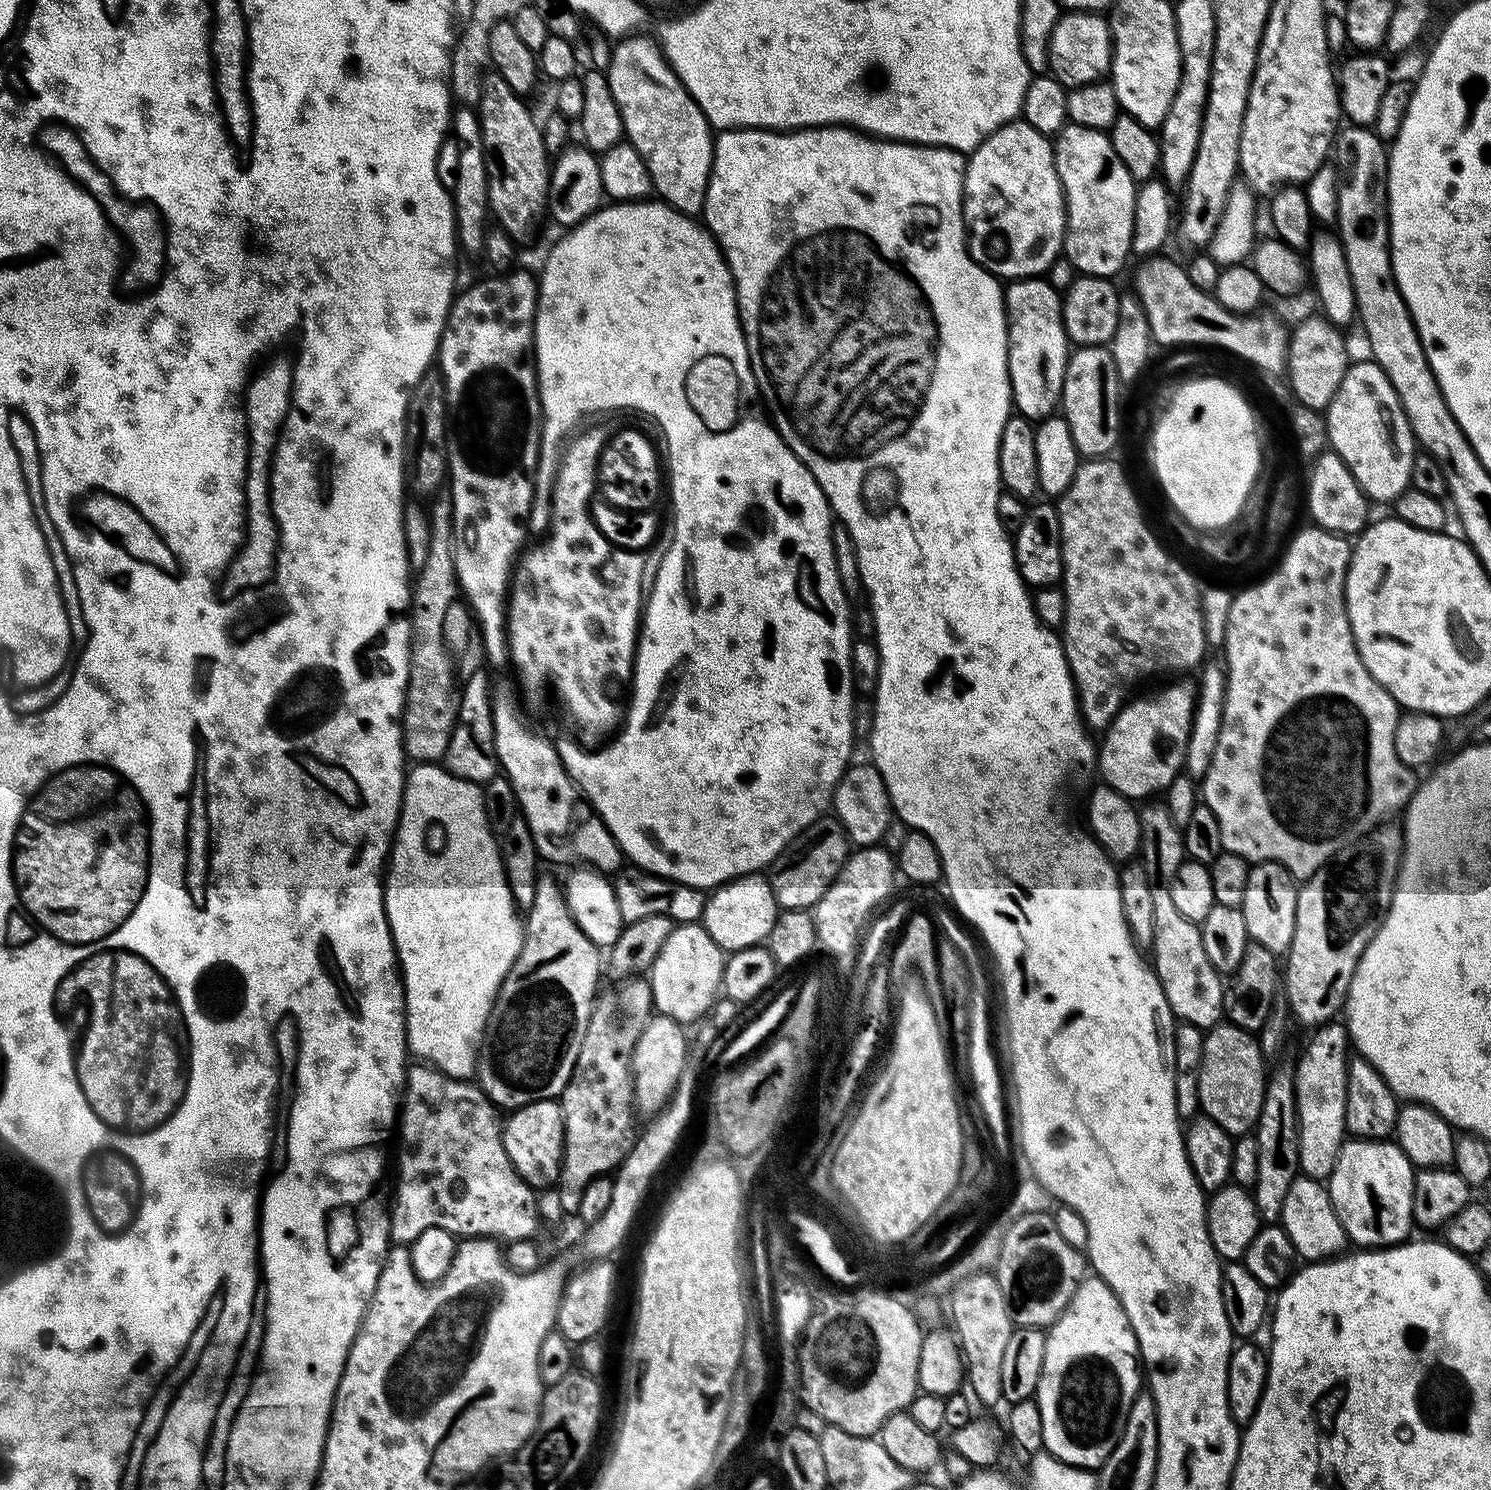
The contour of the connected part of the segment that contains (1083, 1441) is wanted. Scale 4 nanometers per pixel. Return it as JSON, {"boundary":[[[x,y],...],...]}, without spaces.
{"boundary":[[[1089,1275],[1078,1286],[1068,1308],[1046,1332],[1046,1362],[1042,1362],[1042,1378],[1034,1397],[1038,1410],[1042,1410],[1043,1451],[1049,1452],[1075,1468],[1099,1469],[1104,1459],[1112,1453],[1124,1429],[1126,1414],[1142,1384],[1136,1381],[1136,1367],[1142,1361],[1136,1347],[1136,1335],[1128,1325],[1124,1307],[1099,1276]]]}

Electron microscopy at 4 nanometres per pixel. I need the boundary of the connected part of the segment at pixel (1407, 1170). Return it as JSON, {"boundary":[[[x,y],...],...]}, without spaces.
{"boundary":[[[1349,1139],[1340,1145],[1336,1156],[1336,1165],[1326,1181],[1328,1196],[1332,1199],[1332,1208],[1338,1214],[1338,1220],[1348,1234],[1356,1232],[1360,1235],[1361,1245],[1391,1246],[1409,1239],[1408,1231],[1414,1228],[1412,1219],[1412,1199],[1414,1198],[1414,1182],[1416,1172],[1410,1158],[1400,1149],[1399,1144],[1391,1139],[1361,1140]]]}

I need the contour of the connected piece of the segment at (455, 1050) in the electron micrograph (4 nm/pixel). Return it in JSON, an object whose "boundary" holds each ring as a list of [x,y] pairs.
{"boundary":[[[420,762],[416,768],[407,773],[404,778],[404,797],[400,807],[400,821],[396,824],[396,839],[392,841],[390,853],[391,863],[396,863],[396,872],[384,876],[384,913],[388,919],[388,928],[392,931],[392,943],[394,945],[394,956],[402,969],[402,979],[404,981],[404,1030],[408,1034],[408,1051],[413,1057],[427,1062],[433,1068],[452,1076],[456,1080],[469,1079],[476,1070],[476,1053],[480,1050],[480,1039],[484,1033],[484,1027],[488,1021],[488,1015],[492,1009],[494,998],[510,970],[514,966],[514,958],[518,958],[518,950],[522,950],[524,941],[524,920],[518,918],[511,924],[508,916],[504,913],[504,908],[500,903],[506,900],[506,892],[503,887],[492,889],[488,888],[488,876],[480,872],[476,876],[476,864],[493,864],[496,873],[492,880],[496,884],[505,883],[503,871],[504,863],[500,857],[500,846],[497,837],[492,837],[492,832],[488,829],[488,812],[484,809],[484,796],[481,785],[471,784],[468,780],[458,778],[454,773],[436,762]]]}

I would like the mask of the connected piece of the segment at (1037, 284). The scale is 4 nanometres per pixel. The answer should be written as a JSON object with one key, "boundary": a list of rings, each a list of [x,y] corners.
{"boundary":[[[1016,278],[1009,284],[1012,285],[1007,285],[1004,288],[1004,311],[1008,314],[1008,377],[1012,387],[1012,403],[1019,415],[1025,416],[1027,420],[1039,422],[1048,419],[1049,416],[1053,415],[1061,407],[1060,395],[1062,394],[1064,375],[1066,374],[1066,366],[1068,365],[1068,357],[1070,355],[1070,341],[1064,329],[1064,319],[1062,318],[1062,310],[1064,309],[1062,296],[1044,278]]]}

